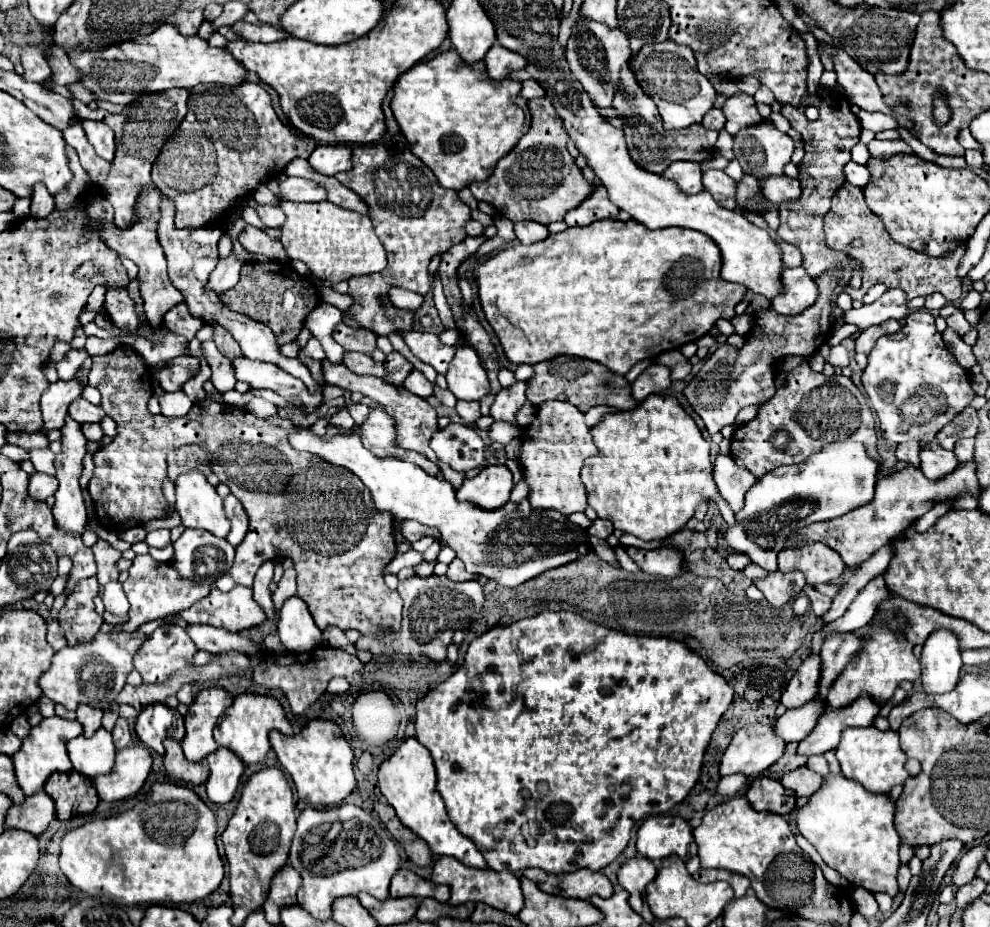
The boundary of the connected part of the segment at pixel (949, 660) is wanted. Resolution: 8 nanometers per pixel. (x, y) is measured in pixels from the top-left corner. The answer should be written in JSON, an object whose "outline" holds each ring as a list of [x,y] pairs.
{"outline":[[[934,630],[922,648],[922,688],[926,694],[954,690],[960,680],[960,638],[950,630]]]}

